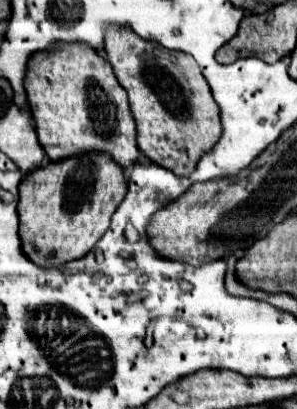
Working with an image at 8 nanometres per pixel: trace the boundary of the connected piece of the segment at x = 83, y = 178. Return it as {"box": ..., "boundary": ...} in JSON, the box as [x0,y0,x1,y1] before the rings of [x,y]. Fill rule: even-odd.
{"box":[19,151,127,267],"boundary":[[[103,151],[37,167],[19,185],[19,237],[27,257],[39,267],[55,267],[87,255],[109,229],[111,215],[125,199],[127,181],[123,167]]]}

